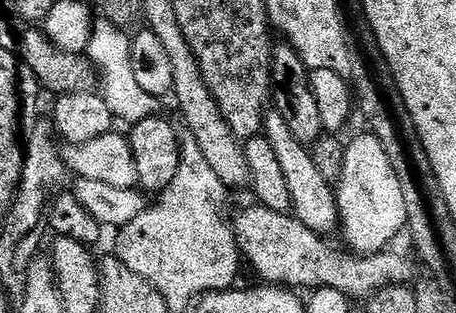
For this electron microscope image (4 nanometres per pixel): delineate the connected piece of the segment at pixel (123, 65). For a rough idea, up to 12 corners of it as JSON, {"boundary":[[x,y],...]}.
{"boundary":[[95,20],[88,60],[111,118],[133,127],[159,112],[140,87],[132,41]]}

